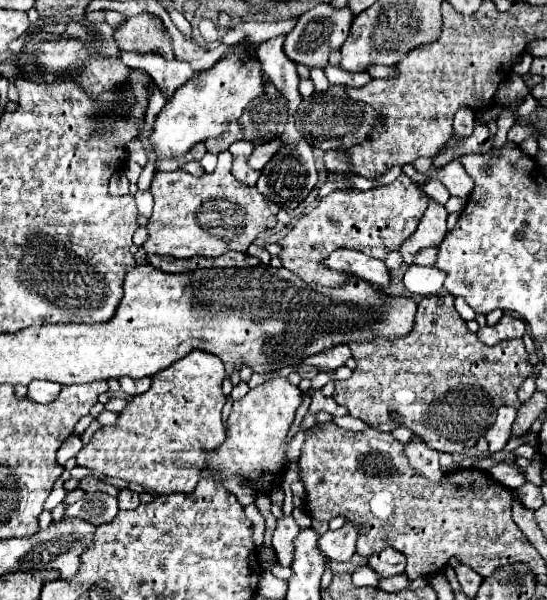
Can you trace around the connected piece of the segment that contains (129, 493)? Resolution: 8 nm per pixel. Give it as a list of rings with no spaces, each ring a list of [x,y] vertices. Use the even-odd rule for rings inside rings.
[[[129,488],[119,490],[117,500],[119,500],[119,508],[121,508],[121,510],[131,510],[131,508],[137,508],[137,506],[139,506],[139,496],[137,496],[137,492],[133,492],[133,490],[129,490]]]

